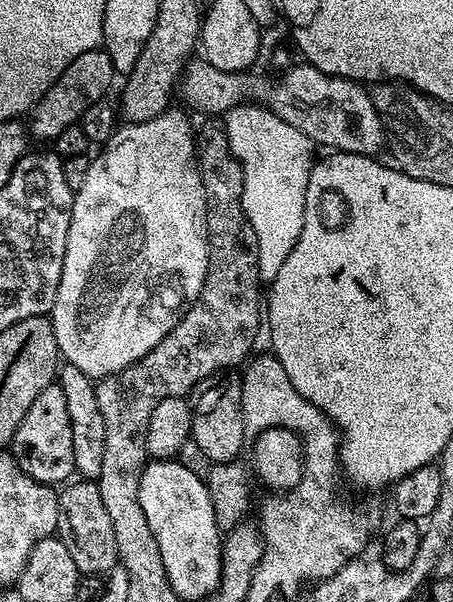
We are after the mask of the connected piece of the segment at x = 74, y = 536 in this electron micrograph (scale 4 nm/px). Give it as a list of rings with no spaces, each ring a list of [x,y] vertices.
[[[70,482],[64,488],[66,491],[62,490],[57,496],[56,534],[63,541],[63,545],[67,545],[67,553],[71,553],[71,558],[75,560],[77,570],[82,575],[104,576],[119,563],[115,529],[111,529],[111,516],[103,505],[103,497],[99,493],[96,482],[76,482]]]

